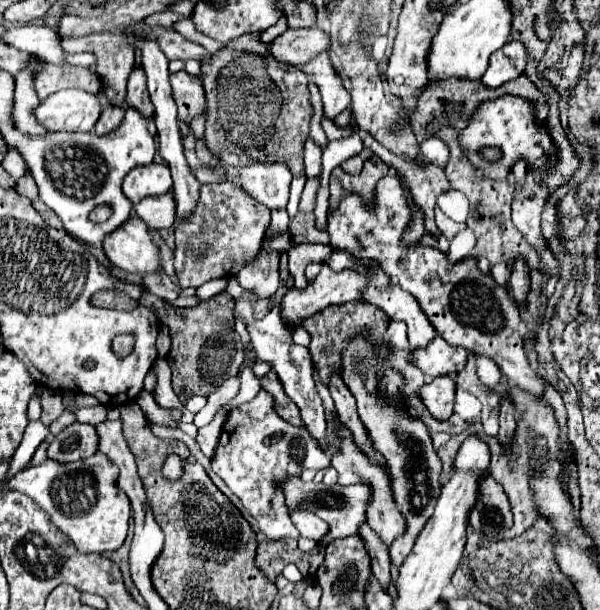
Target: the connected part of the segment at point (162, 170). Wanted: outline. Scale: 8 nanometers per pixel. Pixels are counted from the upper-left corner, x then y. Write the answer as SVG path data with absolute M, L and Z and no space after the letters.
M154 162L132 168L122 184L124 196L134 204L138 204L146 196L166 194L170 188L172 188L172 178L168 166Z

